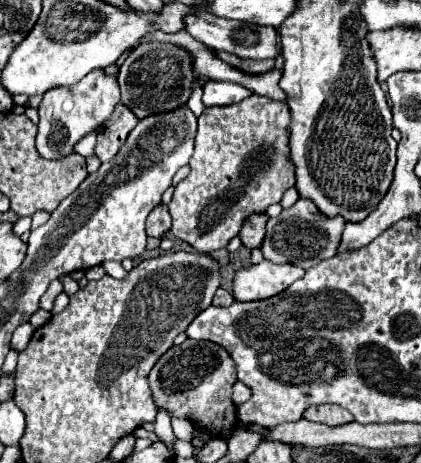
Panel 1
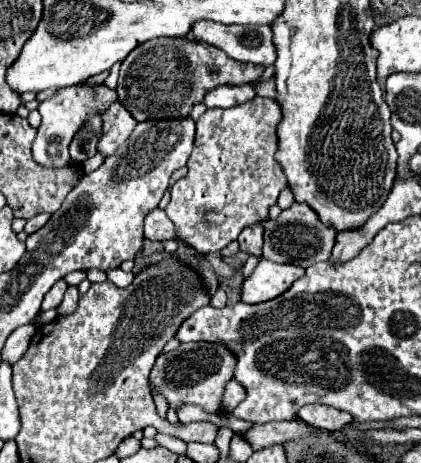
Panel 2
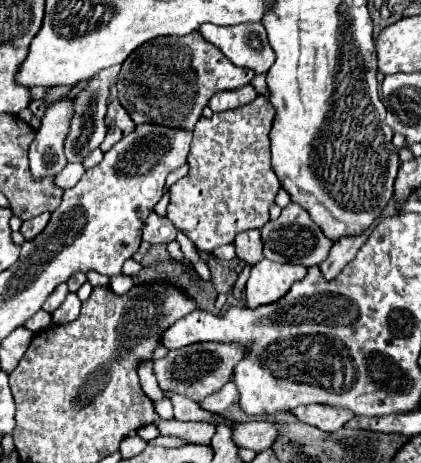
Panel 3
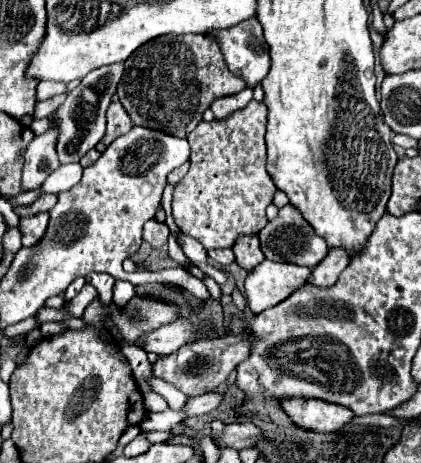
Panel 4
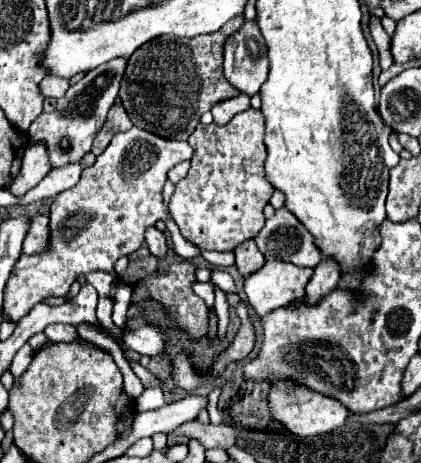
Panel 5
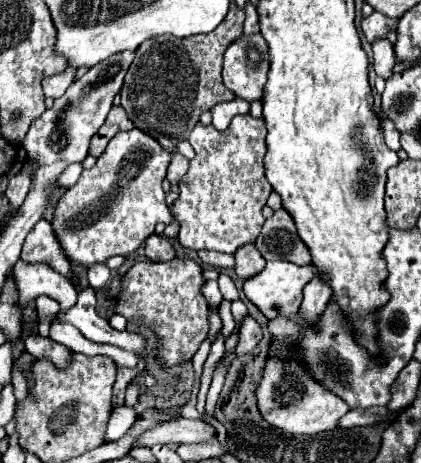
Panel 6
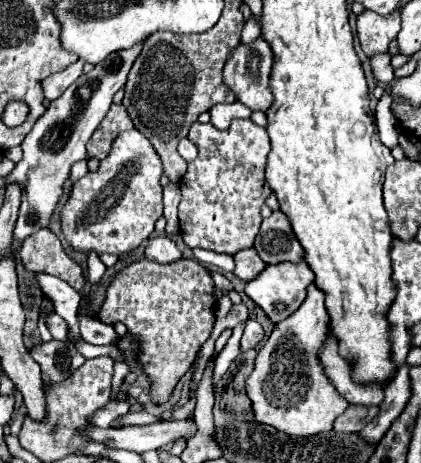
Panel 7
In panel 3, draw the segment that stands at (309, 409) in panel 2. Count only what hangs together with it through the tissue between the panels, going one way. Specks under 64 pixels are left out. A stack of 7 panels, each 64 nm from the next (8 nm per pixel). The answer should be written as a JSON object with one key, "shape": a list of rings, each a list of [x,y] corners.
{"shape":[[[308,404],[308,406],[298,406],[292,410],[292,414],[310,426],[316,426],[324,432],[334,432],[342,428],[348,420],[354,418],[354,412],[336,408],[336,406],[324,406],[324,404]]]}

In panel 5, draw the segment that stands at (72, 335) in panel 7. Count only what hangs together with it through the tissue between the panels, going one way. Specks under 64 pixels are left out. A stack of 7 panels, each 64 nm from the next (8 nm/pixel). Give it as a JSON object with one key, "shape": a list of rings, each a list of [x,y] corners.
{"shape":[[[136,126],[118,132],[96,158],[94,166],[82,170],[80,182],[56,196],[50,208],[50,248],[36,256],[22,254],[14,264],[4,290],[4,314],[12,322],[18,322],[42,298],[68,298],[76,276],[94,270],[114,274],[114,262],[120,256],[136,252],[144,242],[144,232],[158,220],[164,220],[170,232],[178,230],[162,200],[162,186],[166,172],[178,162],[190,160],[192,154],[194,150],[188,142],[164,140]]]}

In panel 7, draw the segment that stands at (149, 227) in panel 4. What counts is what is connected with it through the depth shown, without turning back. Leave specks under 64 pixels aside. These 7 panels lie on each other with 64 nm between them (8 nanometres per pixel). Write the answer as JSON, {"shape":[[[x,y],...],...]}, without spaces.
{"shape":[[[158,236],[158,238],[150,240],[150,244],[146,248],[146,258],[160,262],[160,264],[168,264],[168,262],[180,260],[182,252],[178,250],[178,246],[168,236]]]}

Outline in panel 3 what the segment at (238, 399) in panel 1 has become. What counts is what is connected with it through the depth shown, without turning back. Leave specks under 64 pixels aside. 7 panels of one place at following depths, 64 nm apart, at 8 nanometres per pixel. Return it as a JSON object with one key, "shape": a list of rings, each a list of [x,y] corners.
{"shape":[[[228,382],[224,388],[220,388],[218,392],[214,392],[214,394],[210,394],[210,396],[206,396],[202,402],[198,402],[198,406],[202,408],[202,410],[206,410],[206,412],[222,412],[222,410],[226,410],[228,406],[232,406],[236,400],[238,400],[240,396],[238,396],[238,392],[236,392],[236,384],[232,384],[232,382]]]}

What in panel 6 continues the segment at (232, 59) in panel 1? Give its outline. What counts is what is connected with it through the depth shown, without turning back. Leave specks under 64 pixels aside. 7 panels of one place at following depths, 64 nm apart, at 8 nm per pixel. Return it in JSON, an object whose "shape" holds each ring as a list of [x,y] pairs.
{"shape":[[[232,2],[226,18],[220,22],[220,26],[208,34],[200,36],[188,36],[188,38],[176,38],[176,36],[156,36],[152,40],[146,40],[136,50],[136,60],[132,62],[124,86],[120,90],[122,94],[122,108],[128,112],[134,126],[152,138],[186,138],[192,128],[196,126],[202,112],[210,110],[214,104],[230,102],[234,96],[228,88],[222,84],[222,58],[226,48],[242,36],[242,24],[244,24],[244,12]]]}

